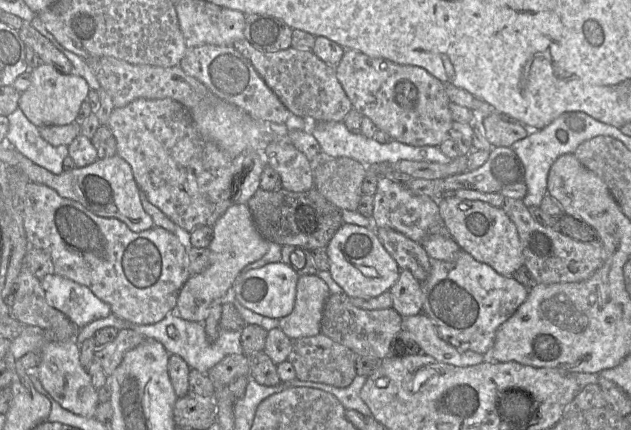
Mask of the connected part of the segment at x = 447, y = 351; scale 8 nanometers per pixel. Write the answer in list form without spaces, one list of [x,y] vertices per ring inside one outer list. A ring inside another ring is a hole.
[[[423,313],[403,318],[403,329],[411,334],[424,354],[438,362],[457,367],[474,366],[485,362],[484,355],[450,344],[443,338],[438,326]]]

